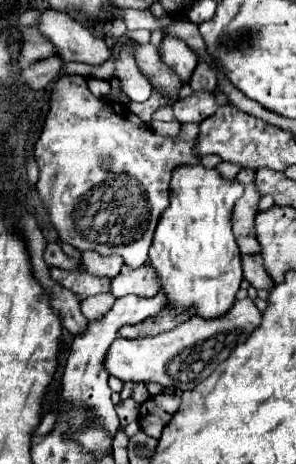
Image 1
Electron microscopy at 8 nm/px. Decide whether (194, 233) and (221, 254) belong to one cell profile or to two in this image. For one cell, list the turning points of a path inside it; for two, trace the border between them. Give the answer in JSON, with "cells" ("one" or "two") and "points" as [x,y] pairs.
{"cells":"one","points":[[205,244],[215,253]]}

